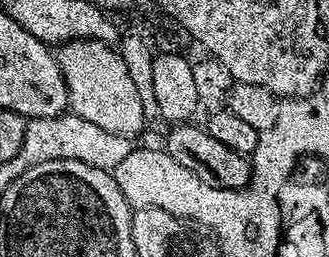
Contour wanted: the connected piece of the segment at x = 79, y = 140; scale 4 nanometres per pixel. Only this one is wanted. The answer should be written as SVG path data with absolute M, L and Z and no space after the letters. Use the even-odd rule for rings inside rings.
M63 114L56 120L30 120L27 123L28 137L21 157L24 165L39 164L39 172L49 171L63 166L63 162L81 162L90 169L100 172L114 171L113 158L114 135L98 127L86 118Z

